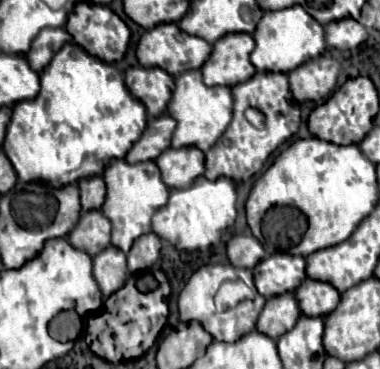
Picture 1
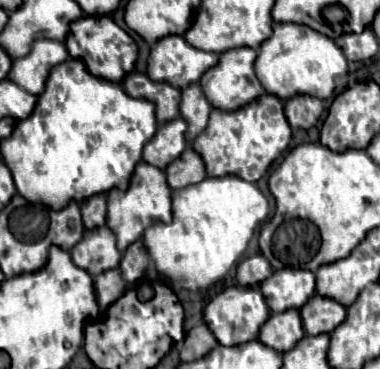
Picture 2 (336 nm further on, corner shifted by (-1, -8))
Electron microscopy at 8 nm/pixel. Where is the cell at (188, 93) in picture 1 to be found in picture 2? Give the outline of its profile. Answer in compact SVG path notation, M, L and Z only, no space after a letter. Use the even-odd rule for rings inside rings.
M191 84L181 92L181 118L187 122L187 140L191 142L207 126L207 116L211 112L209 100L203 96L199 84Z

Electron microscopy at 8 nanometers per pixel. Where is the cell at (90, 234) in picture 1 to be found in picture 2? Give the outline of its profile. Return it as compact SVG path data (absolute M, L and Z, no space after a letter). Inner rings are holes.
M107 226L87 230L81 242L71 248L71 260L91 276L117 268L121 252L115 246L115 234Z

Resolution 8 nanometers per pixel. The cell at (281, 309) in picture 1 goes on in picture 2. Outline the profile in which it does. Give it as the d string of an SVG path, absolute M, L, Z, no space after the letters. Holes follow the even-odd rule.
M297 310L271 314L259 330L259 340L277 352L291 350L305 336Z

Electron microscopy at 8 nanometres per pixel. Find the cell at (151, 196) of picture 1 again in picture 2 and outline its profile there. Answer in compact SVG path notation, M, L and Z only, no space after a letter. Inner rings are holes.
M139 162L127 190L113 188L111 192L107 192L107 226L117 236L119 252L125 252L129 244L143 236L143 230L147 226L157 222L171 222L171 188L167 184L163 170L147 162Z

